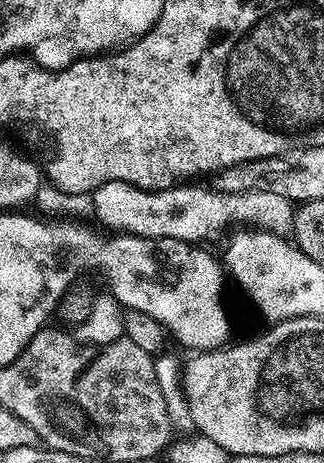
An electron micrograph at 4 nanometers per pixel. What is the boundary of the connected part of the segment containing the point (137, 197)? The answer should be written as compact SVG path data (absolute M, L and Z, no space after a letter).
M109 181L98 189L90 192L91 207L95 215L110 230L115 233L140 235L146 239L180 239L186 243L202 244L203 239L211 235L211 231L223 231L234 223L241 224L247 229L258 229L270 233L287 233L293 227L293 203L285 197L277 197L277 193L261 193L250 191L249 193L225 193L215 190L214 186L207 187L183 187L176 185L165 191L142 191L140 187L134 187L132 183L121 181Z

